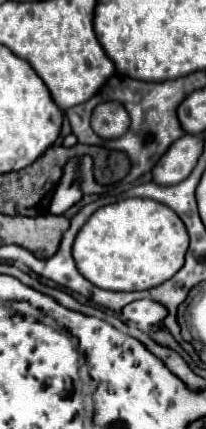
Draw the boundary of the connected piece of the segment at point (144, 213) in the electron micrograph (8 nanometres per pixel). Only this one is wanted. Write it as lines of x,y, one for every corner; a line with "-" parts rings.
125,198
99,208
79,230
73,258
79,272
97,288
131,292
149,290
173,278
189,248
187,228
181,218
165,204
149,198

